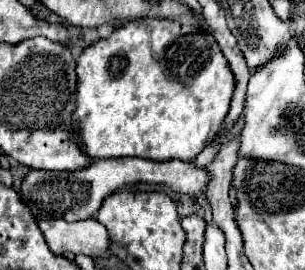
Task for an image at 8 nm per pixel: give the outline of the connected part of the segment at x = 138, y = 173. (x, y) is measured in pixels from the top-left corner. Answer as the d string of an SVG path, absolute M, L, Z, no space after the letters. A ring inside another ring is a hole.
M105 158L105 160L95 160L89 168L77 170L77 172L29 170L21 180L19 194L35 220L65 218L65 220L75 222L75 220L93 218L105 196L135 182L167 184L173 190L195 198L197 194L207 192L211 174L207 166L195 166L193 162L181 162L181 160L155 162L155 160L145 160L145 158Z

